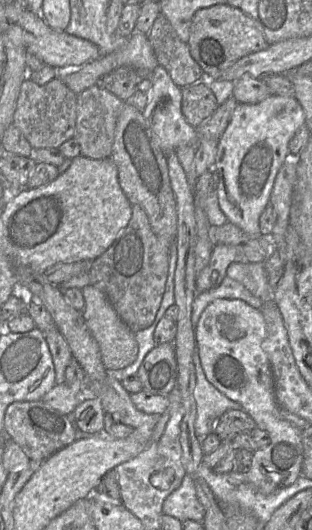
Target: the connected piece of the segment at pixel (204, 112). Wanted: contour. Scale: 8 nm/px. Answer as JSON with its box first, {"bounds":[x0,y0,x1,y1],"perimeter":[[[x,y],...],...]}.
{"bounds":[182,79,218,128],"perimeter":[[[207,79],[182,88],[182,114],[194,128],[208,120],[218,106]]]}

